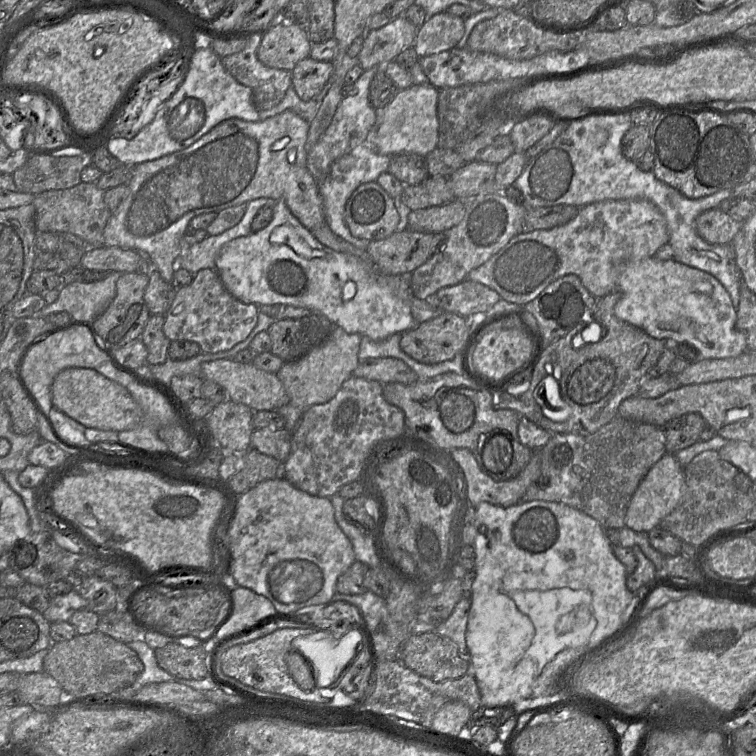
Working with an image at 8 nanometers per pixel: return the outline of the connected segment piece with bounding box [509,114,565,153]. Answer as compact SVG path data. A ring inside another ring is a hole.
M536 114L530 118L518 120L509 134L515 153L526 152L543 138L556 122L562 120L565 119L557 119L545 114Z

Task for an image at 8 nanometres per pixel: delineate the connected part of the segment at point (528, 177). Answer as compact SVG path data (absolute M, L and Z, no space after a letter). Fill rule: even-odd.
M591 114L591 115L588 115L584 118L581 118L581 119L567 120L567 121L570 121L568 127L555 139L555 141L553 143L546 146L542 151L535 154L533 157L528 158L528 162L527 162L522 174L516 179L516 181L513 184L517 189L519 189L521 191L521 193L524 197L525 206L526 207L550 207L550 206L562 205L562 206L575 206L577 208L581 208L581 207L586 206L588 204L595 203L595 202L601 202L604 200L646 200L646 201L649 201L649 202L653 203L655 206L657 206L657 208L660 210L662 215L665 217L665 220L667 223L667 231L668 231L668 235L669 235L669 242L668 243L672 246L672 248L674 250L674 254L675 254L674 260L681 263L681 264L684 264L684 265L702 270L704 272L707 272L707 273L711 274L713 277L715 277L723 285L723 287L726 289L726 291L729 293L732 303L733 303L733 306L737 309L739 306L739 303L740 303L741 272L736 265L735 254L732 250L731 244L710 245L709 243L704 241L697 234L696 229L695 229L695 219L701 213L703 213L707 210L713 209L713 208L717 208L722 201L730 198L732 196L732 189L725 189L725 190L719 191L715 194L712 194L712 195L709 195L709 196L706 196L703 198L699 198L699 199L689 199L689 198L685 197L684 195L682 195L677 190L675 190L674 188L672 188L672 187L668 186L667 184L658 180L656 178L656 176L652 173L652 171L644 172L644 171L640 170L638 168L638 166L633 161L626 159L623 156L622 151L621 151L621 140L622 140L623 136L625 135L625 133L633 126L632 121L630 120L630 114L621 114L621 115L614 115L614 116ZM699 251L713 252L719 256L719 260L716 261L716 260L710 259L706 256L701 256Z

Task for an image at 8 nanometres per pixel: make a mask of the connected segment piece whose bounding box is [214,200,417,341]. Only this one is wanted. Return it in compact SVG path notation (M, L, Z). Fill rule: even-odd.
M284 200L275 201L273 218L265 228L229 241L217 254L214 269L233 297L244 304L283 304L307 308L311 313L323 314L347 333L357 333L374 341L415 327L417 323L411 314L409 302L399 298L389 286L389 278L394 276L385 276L373 264L366 265L354 255L324 246L292 214Z

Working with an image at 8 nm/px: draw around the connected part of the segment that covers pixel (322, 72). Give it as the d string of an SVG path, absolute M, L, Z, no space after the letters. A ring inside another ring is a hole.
M305 58L291 71L292 87L301 100L309 101L322 91L333 71L332 62Z

